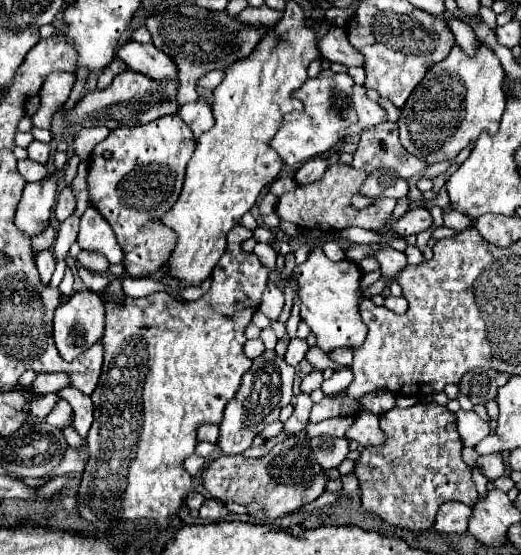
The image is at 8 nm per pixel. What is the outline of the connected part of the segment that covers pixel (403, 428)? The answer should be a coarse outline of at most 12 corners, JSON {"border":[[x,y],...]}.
{"border":[[380,415],[386,443],[356,475],[366,511],[424,531],[442,503],[474,505],[456,415]]}

